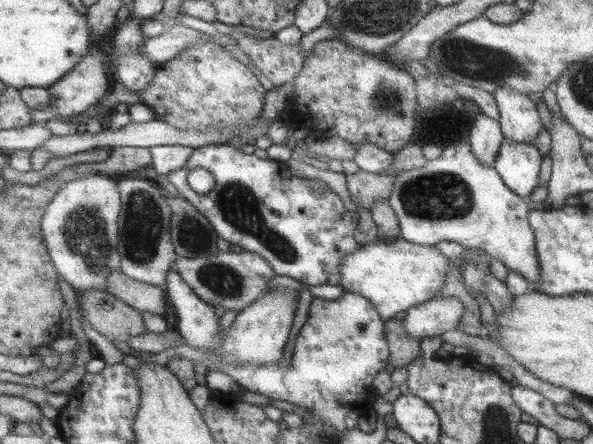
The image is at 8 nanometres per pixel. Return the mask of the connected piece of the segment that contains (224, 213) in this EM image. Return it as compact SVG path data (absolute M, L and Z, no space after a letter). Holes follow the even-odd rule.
M212 144L197 148L184 167L171 173L169 180L179 194L191 201L212 222L224 240L235 243L242 250L259 253L269 261L278 276L288 276L306 285L325 283L338 286L341 281L338 264L359 247L354 239L358 215L346 211L340 197L326 184L321 195L314 195L309 189L308 179L289 174L290 169L285 162L260 159L230 145ZM198 167L209 170L215 179L215 185L208 193L198 193L189 182L188 175Z

